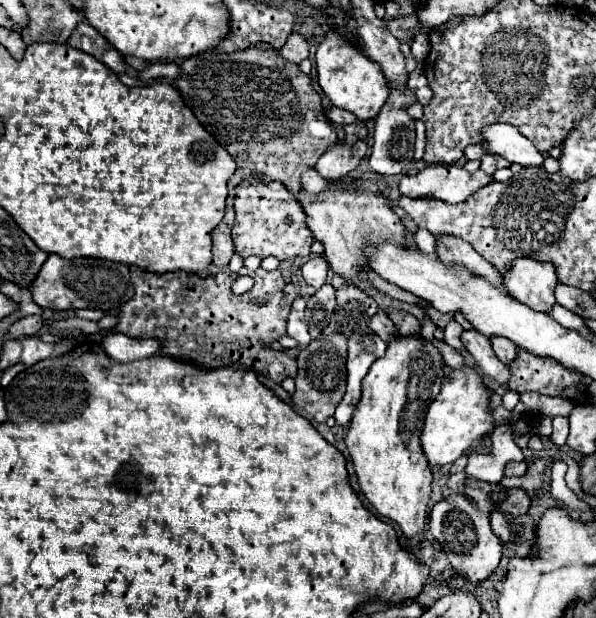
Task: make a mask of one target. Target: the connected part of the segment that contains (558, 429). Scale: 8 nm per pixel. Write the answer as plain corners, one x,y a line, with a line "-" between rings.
559,416
553,420
553,432
551,432
551,442
557,446
557,448
563,448
565,446
565,440
567,440
567,434
569,434
569,424
567,424
567,418

